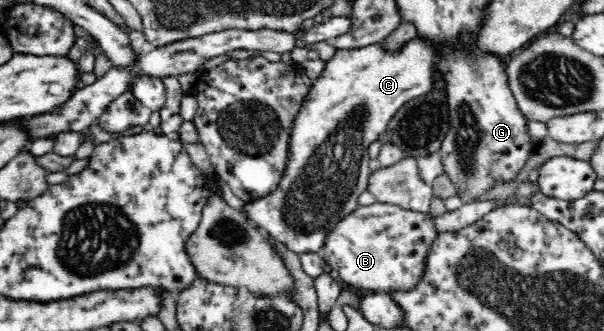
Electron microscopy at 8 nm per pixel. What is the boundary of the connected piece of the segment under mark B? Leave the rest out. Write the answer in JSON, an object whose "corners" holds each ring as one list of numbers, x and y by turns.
{"corners":[[375,202,371,206,359,206,332,228,322,250,324,261,350,289,376,294,389,294,394,290,408,292,422,280,426,256,438,235,435,218,430,213]]}

